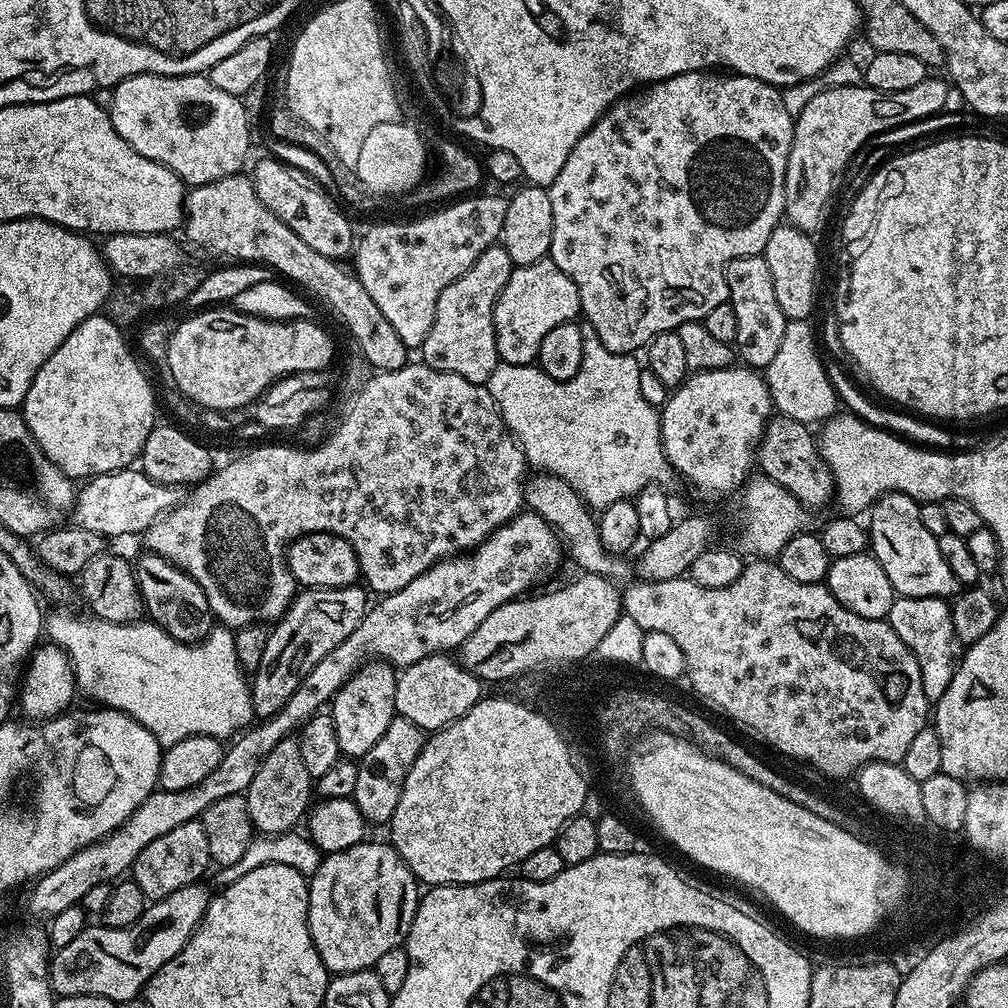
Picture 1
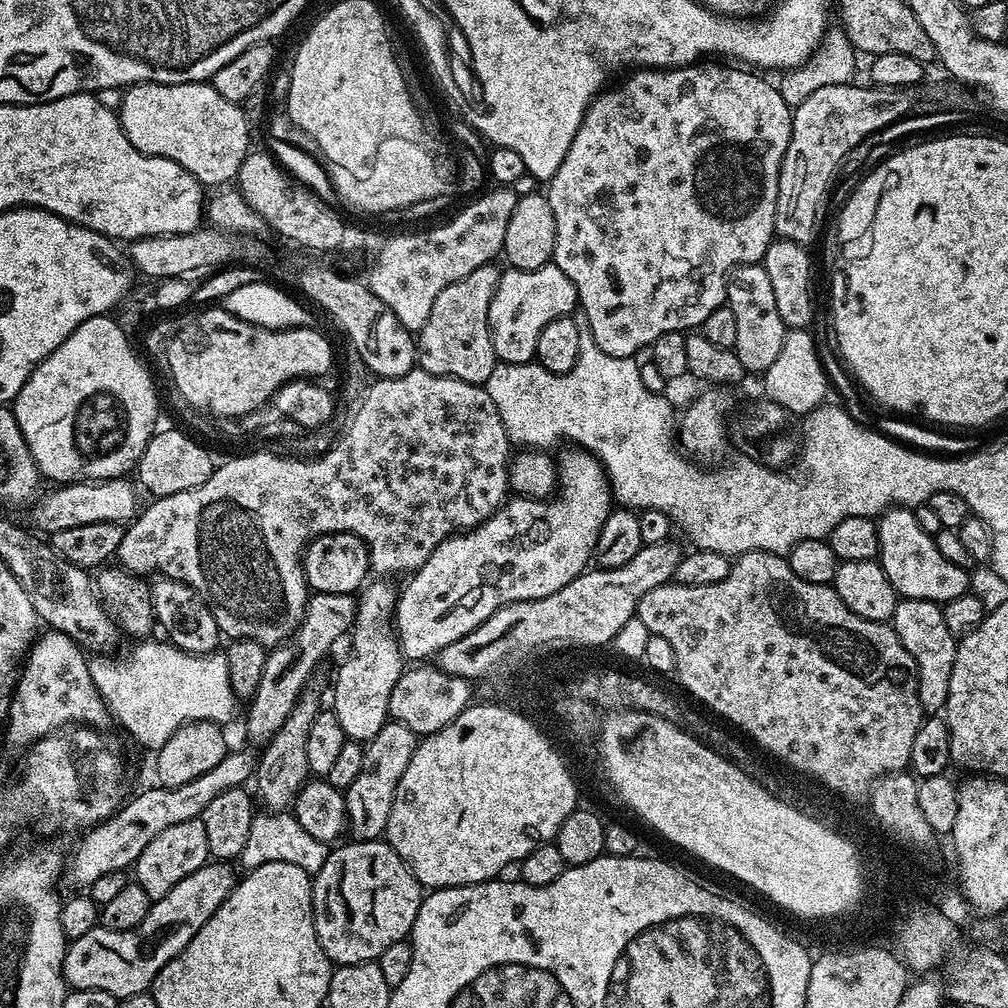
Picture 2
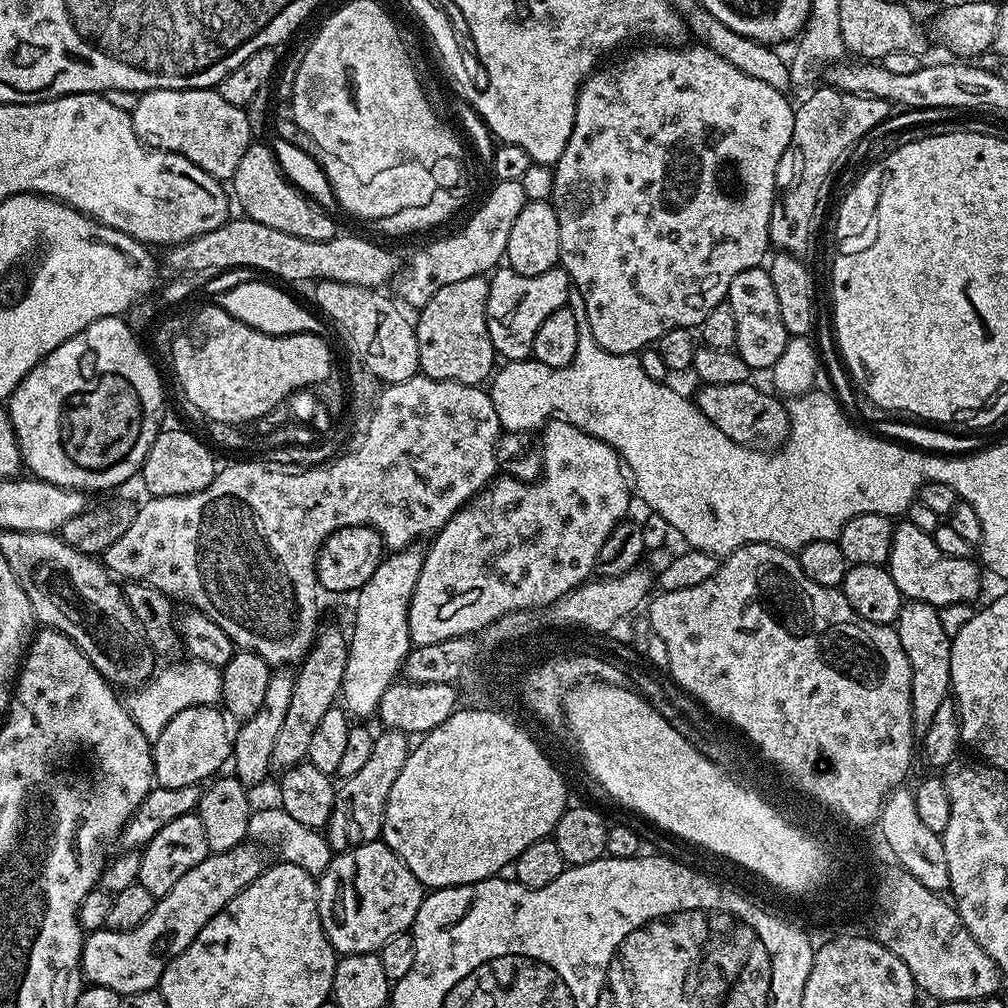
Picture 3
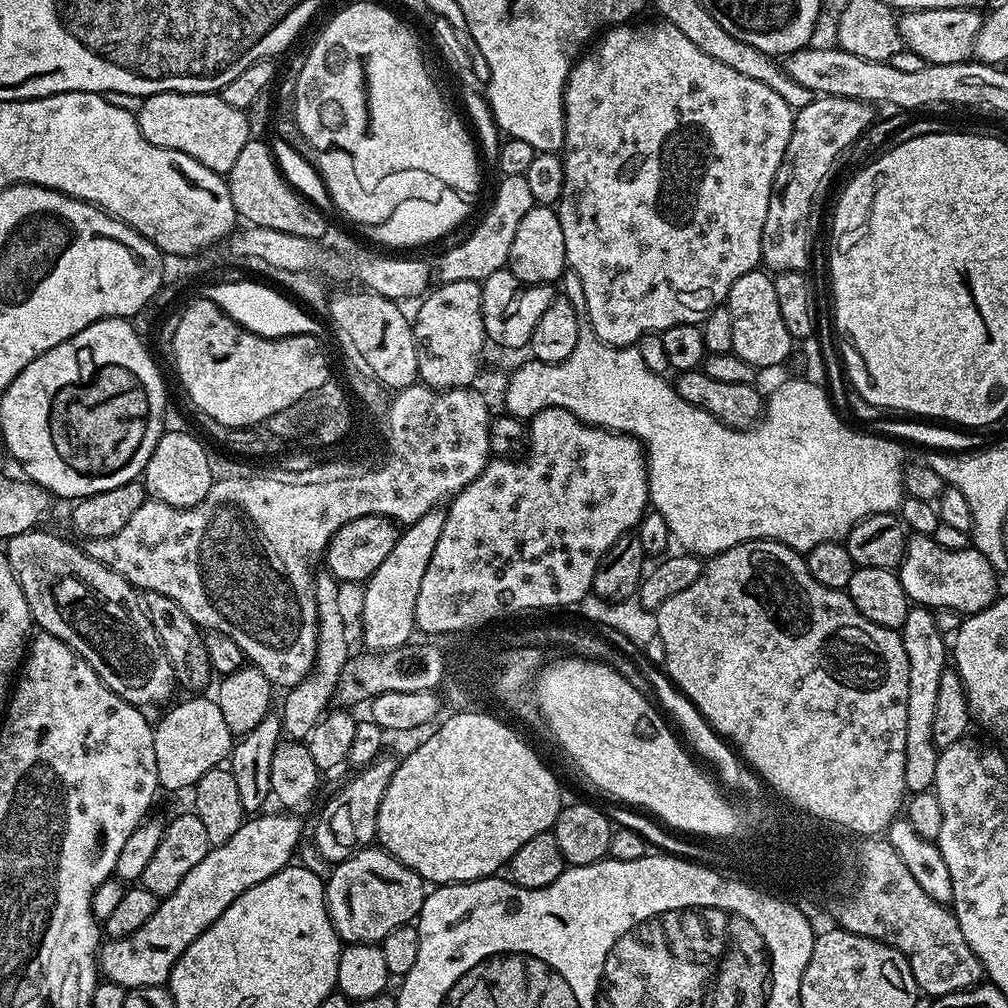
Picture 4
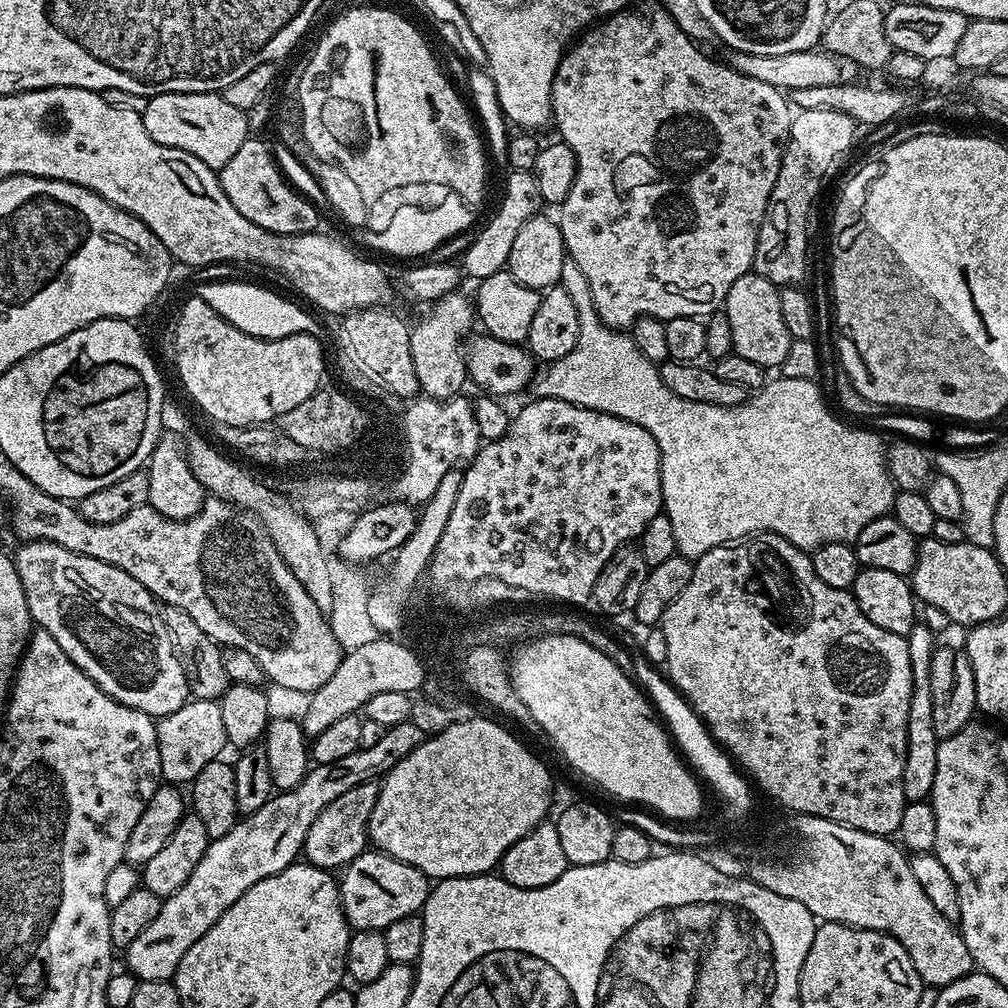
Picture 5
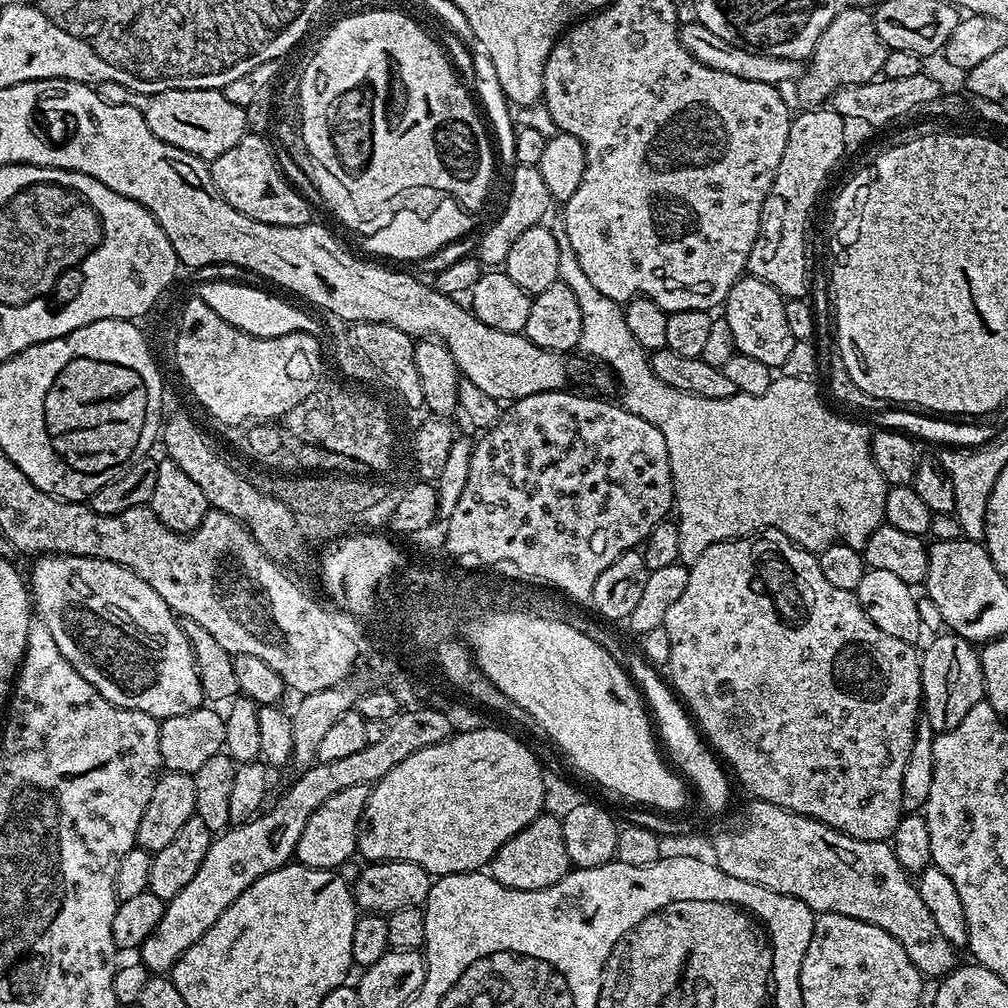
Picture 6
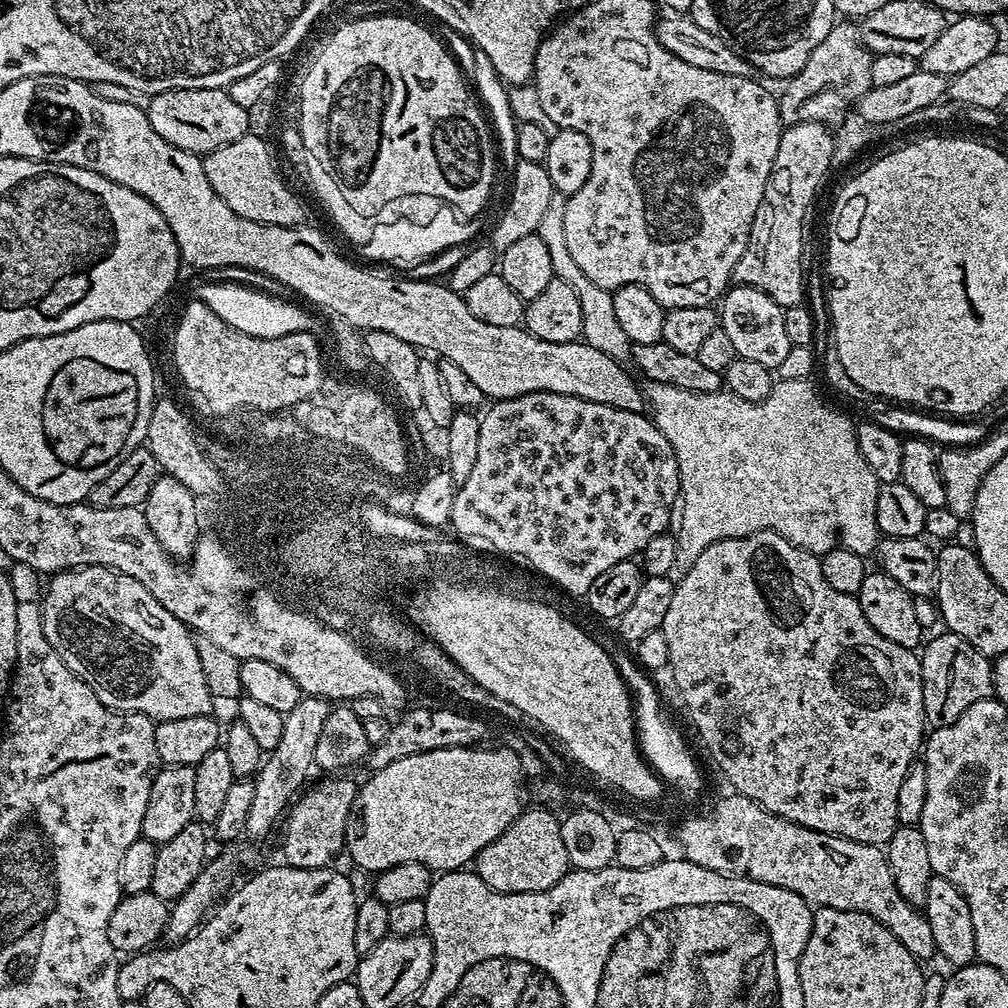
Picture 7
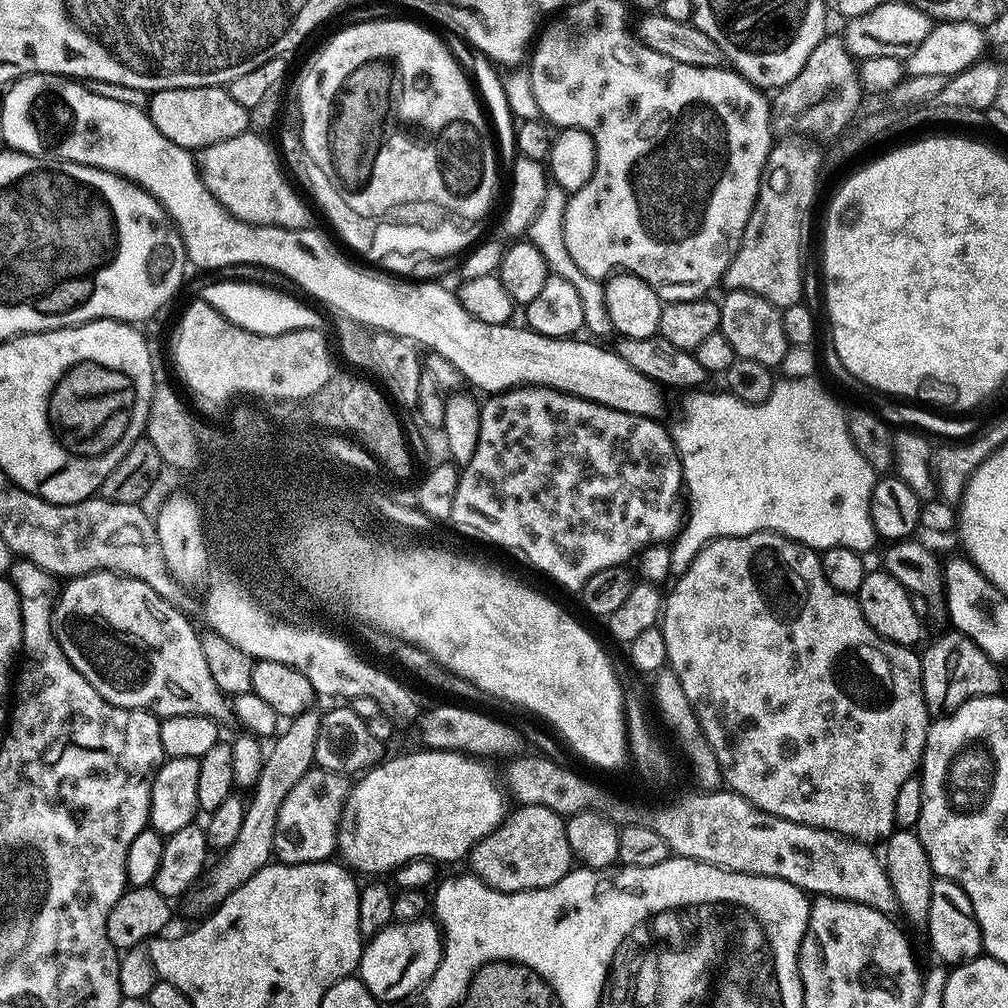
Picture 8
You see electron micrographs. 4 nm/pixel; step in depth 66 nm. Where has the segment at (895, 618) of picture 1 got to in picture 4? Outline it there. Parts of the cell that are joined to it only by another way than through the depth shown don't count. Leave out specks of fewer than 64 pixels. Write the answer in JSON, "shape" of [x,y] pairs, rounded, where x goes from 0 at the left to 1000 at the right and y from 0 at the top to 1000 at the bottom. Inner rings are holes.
{"shape":[[[902,602],[899,617],[891,626],[895,641],[899,641],[903,665],[903,681],[899,688],[899,760],[895,763],[895,772],[902,787],[924,786],[933,751],[927,736],[927,704],[931,701],[931,681],[942,655],[942,643],[938,628],[933,627],[931,617],[927,617],[927,606],[923,603]]]}

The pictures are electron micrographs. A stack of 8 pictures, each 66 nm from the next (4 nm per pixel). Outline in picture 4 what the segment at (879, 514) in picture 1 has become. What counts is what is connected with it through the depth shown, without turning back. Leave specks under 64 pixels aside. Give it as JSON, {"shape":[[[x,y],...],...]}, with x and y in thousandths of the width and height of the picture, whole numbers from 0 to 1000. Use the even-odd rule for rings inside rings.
{"shape":[[[924,532],[900,533],[897,544],[897,555],[891,561],[891,570],[895,577],[895,585],[899,585],[902,596],[906,600],[923,604],[941,603],[956,611],[964,611],[967,607],[978,605],[988,596],[989,567],[963,542],[954,546],[938,546],[938,542],[931,542]]]}

